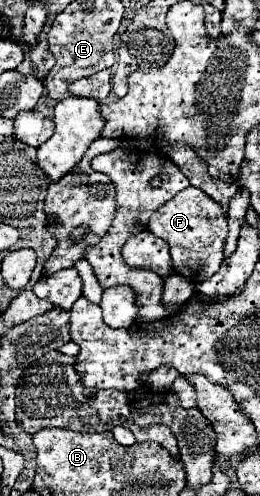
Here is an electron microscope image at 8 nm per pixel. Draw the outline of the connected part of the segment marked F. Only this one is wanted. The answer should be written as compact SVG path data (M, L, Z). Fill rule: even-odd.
M186 187L184 191L180 191L174 199L152 213L148 221L148 231L156 237L162 237L170 245L174 271L178 275L184 275L192 283L202 283L220 269L222 247L228 235L226 211L204 191L194 187Z

